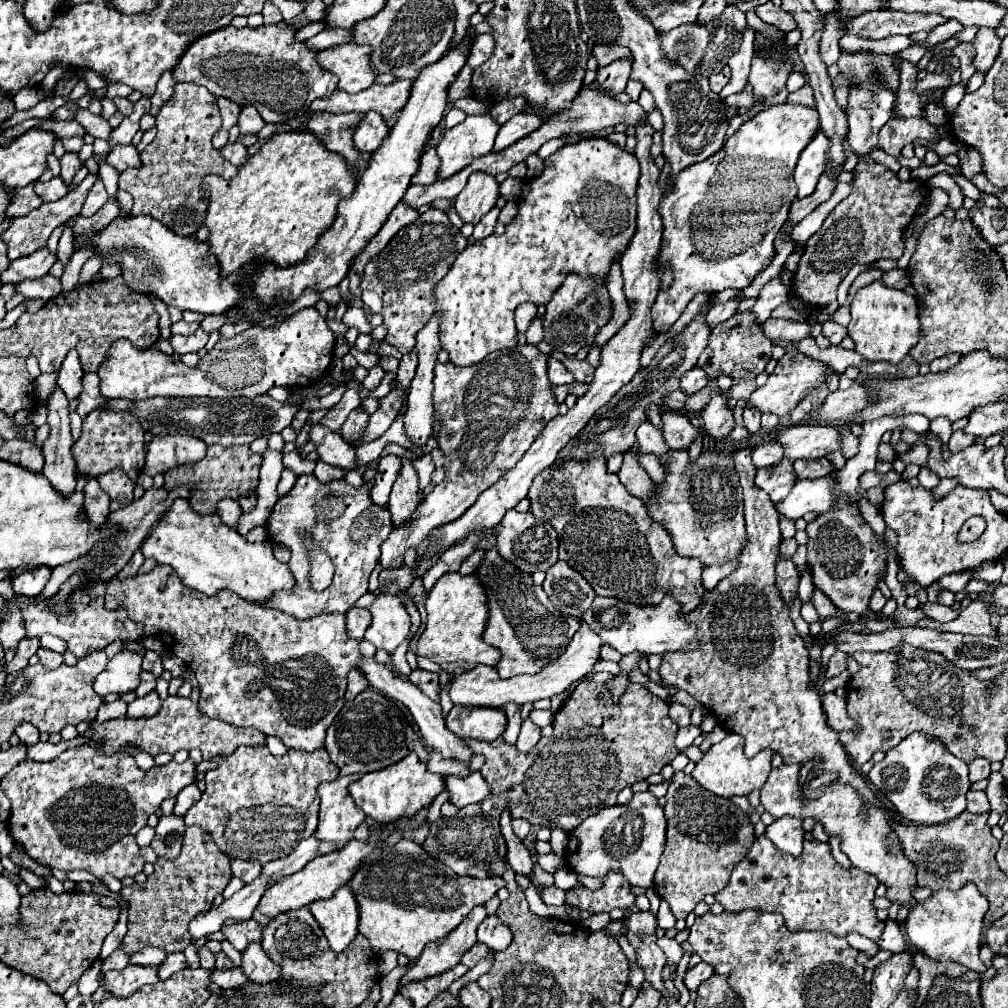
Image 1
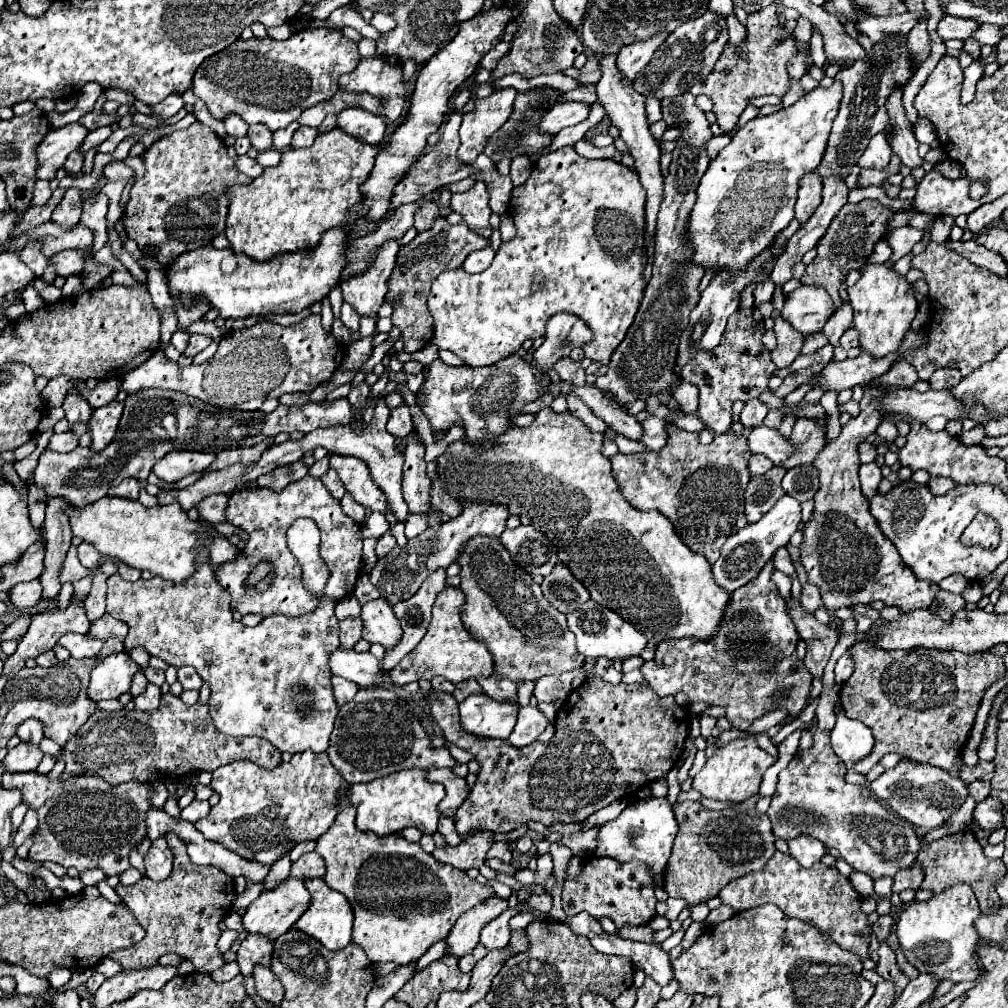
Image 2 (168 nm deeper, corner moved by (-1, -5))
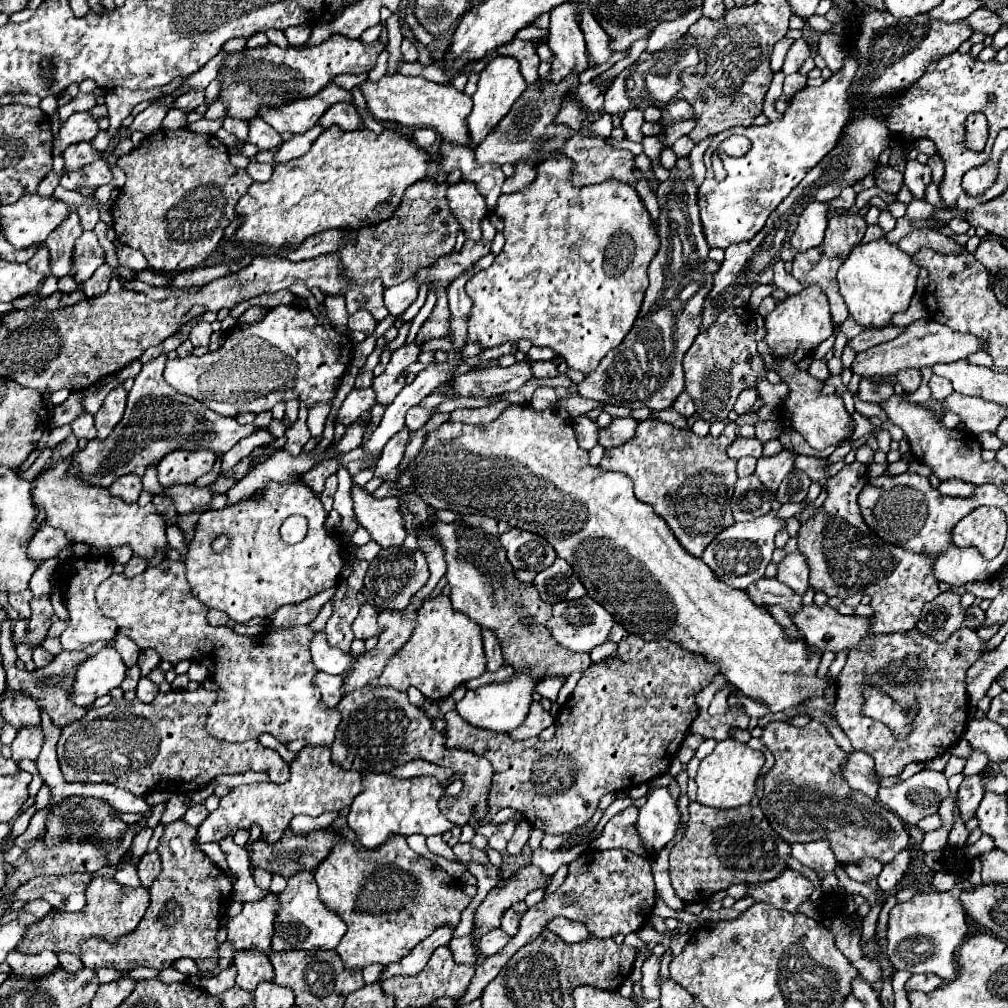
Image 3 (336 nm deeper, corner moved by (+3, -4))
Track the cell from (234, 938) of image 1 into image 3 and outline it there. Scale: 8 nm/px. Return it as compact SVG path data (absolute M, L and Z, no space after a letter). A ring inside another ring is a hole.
M258 950L236 952L234 966L238 970L236 984L242 990L254 992L260 982L264 982L264 980L272 982L274 980L274 968L272 968L272 964L264 952L258 952Z

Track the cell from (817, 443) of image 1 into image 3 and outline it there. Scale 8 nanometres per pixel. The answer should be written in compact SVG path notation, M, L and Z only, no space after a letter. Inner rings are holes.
M736 438L726 454L732 458L732 460L740 460L742 456L754 456L754 458L760 458L762 456L762 442L758 442L756 438Z

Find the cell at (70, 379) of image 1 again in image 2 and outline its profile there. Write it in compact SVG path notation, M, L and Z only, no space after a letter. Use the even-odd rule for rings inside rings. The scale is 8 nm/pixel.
M72 389L68 391L64 403L62 403L62 409L66 411L66 419L70 423L76 423L76 421L88 421L90 415L92 415L92 407L90 403L82 397L82 393L78 389Z

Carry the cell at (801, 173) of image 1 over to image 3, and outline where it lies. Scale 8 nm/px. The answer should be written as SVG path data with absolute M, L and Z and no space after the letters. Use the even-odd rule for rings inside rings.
M810 202L806 206L806 210L800 216L798 228L792 236L792 248L796 248L796 252L806 252L810 248L820 246L820 242L824 240L824 230L826 230L826 212L828 208L820 202Z

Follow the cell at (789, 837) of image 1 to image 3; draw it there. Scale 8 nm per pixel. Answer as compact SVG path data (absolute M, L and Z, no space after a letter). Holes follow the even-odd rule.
M824 840L792 844L792 856L796 860L800 860L804 866L812 868L814 872L834 872L836 864L838 864L828 842L824 842Z

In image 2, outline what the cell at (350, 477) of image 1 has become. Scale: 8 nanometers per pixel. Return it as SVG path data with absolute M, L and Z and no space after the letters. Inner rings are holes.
M346 492L340 501L344 513L352 517L357 523L361 524L365 520L364 507L358 504L350 495Z

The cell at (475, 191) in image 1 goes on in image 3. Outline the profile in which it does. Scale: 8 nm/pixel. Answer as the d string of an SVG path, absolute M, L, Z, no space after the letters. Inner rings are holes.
M466 180L452 184L448 188L448 202L464 230L464 236L468 240L478 240L482 236L480 222L488 214L488 208L484 196L476 190L476 184Z

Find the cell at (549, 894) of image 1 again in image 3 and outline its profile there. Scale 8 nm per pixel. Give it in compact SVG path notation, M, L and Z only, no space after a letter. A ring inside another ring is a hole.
M518 902L518 904L514 904L514 906L504 914L504 918L502 918L502 928L504 928L506 934L510 934L510 936L516 936L516 934L518 934L520 916L522 916L526 910L528 910L528 906L526 906L524 902Z

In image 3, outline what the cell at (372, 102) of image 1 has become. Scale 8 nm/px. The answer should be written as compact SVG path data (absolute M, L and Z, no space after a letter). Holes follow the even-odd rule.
M328 84L324 90L320 90L320 94L314 94L312 98L298 98L278 108L260 106L258 116L264 118L264 122L268 122L280 134L304 134L336 102L352 102L352 96L336 84Z

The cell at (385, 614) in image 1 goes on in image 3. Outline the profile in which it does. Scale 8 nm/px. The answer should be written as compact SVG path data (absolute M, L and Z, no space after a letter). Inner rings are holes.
M370 604L360 606L360 614L352 622L354 636L356 638L362 638L362 640L366 640L370 636L378 636L380 634L380 626L378 626L376 618L378 618L378 614L376 614L374 606L370 606Z

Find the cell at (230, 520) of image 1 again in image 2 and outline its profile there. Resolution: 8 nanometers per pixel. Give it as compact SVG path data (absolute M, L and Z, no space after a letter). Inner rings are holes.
M216 493L216 495L210 495L206 497L204 501L200 501L198 505L198 511L200 511L200 517L204 517L206 521L218 525L218 523L226 523L224 519L224 511L228 507L228 495L224 493Z

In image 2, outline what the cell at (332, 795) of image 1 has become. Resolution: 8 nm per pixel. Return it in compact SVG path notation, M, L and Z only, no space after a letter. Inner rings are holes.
M340 789L338 795L340 811L332 823L332 827L316 841L316 853L326 861L324 881L328 887L340 891L352 905L354 911L354 931L352 941L358 943L370 961L386 963L394 961L396 965L408 965L418 961L430 945L448 937L450 929L458 921L458 917L484 899L494 895L490 885L482 885L476 879L470 879L464 871L458 871L446 863L434 859L434 855L426 853L420 843L410 843L400 835L376 837L372 833L360 831L354 823L356 807L350 803L346 789Z

